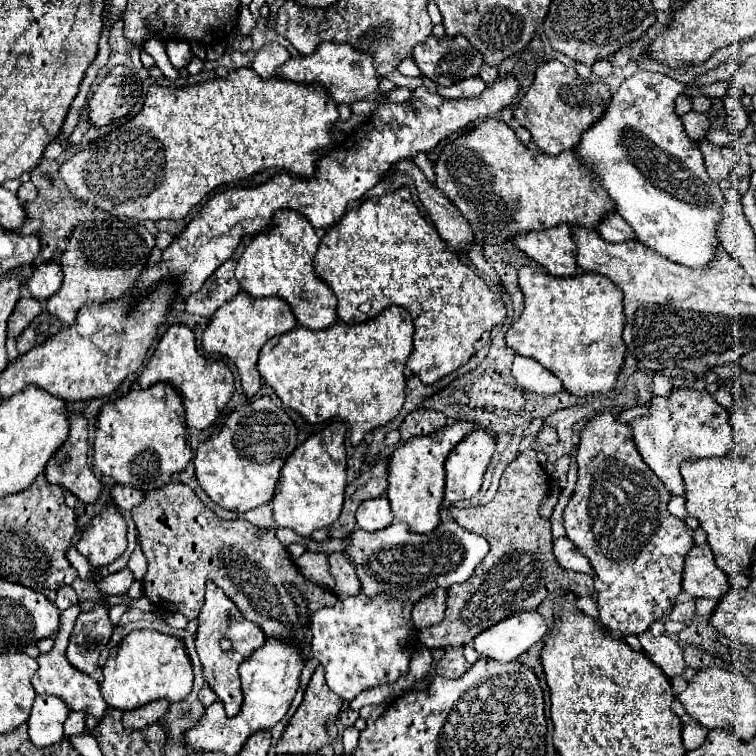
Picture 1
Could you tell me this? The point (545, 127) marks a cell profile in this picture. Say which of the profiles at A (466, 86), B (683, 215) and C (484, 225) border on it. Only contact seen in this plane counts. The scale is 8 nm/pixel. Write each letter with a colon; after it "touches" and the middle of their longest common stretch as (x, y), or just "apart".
A: apart
B: touches (596, 120)
C: touches (556, 154)

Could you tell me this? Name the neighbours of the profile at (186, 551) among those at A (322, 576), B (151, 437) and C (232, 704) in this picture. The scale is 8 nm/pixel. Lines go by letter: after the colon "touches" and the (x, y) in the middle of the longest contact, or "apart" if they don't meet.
A: touches (308, 579)
B: touches (157, 487)
C: touches (232, 601)

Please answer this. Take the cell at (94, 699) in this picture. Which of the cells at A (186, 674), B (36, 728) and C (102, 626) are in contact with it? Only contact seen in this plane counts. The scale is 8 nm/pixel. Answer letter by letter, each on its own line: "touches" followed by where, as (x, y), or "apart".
A: touches (102, 696)
B: touches (56, 697)
C: touches (66, 648)

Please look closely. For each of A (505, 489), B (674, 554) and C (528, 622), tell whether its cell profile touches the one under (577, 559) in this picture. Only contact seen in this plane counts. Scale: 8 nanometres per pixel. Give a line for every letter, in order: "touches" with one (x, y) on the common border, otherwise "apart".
A: touches (564, 567)
B: touches (582, 553)
C: apart

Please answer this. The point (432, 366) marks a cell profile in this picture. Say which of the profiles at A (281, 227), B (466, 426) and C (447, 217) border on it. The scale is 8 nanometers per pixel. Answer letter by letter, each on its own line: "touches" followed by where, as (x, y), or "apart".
A: touches (325, 281)
B: apart
C: touches (446, 241)

